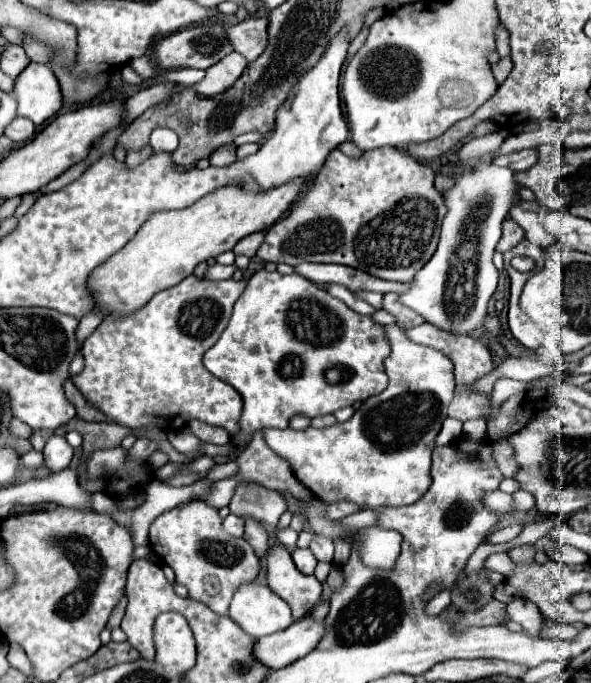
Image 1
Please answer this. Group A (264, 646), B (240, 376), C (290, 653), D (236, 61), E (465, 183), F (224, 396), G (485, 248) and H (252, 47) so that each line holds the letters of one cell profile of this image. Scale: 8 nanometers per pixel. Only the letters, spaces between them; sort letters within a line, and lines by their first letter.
A C
B
D
E G
F
H

